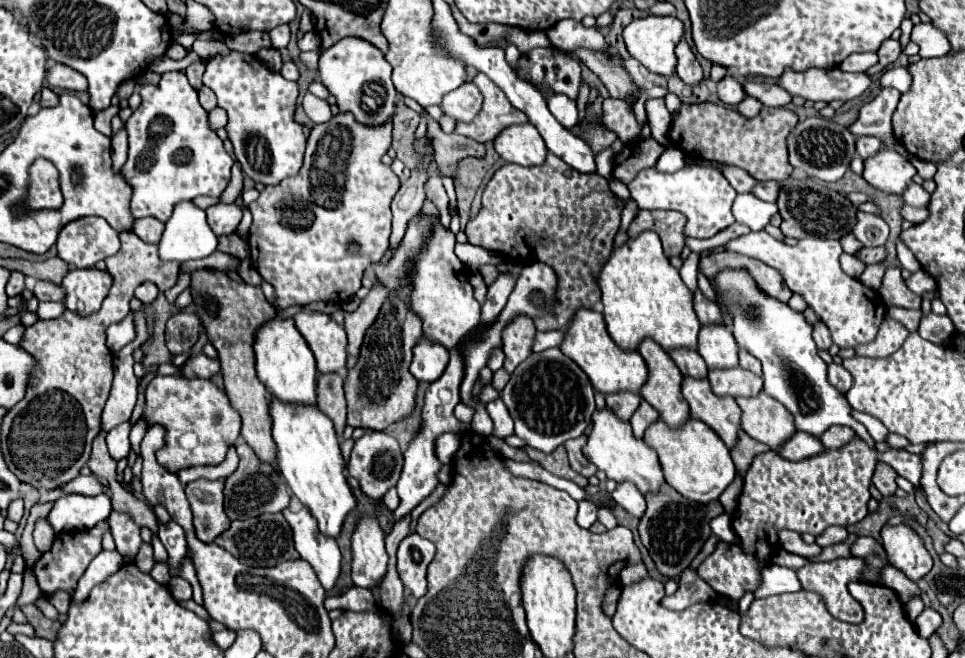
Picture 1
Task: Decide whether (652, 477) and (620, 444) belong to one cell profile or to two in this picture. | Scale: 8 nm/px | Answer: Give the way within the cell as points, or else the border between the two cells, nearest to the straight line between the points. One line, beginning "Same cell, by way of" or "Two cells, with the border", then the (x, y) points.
Same cell, by way of (634, 465)

